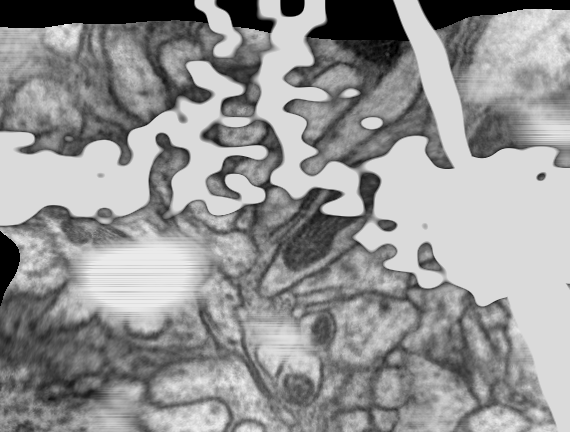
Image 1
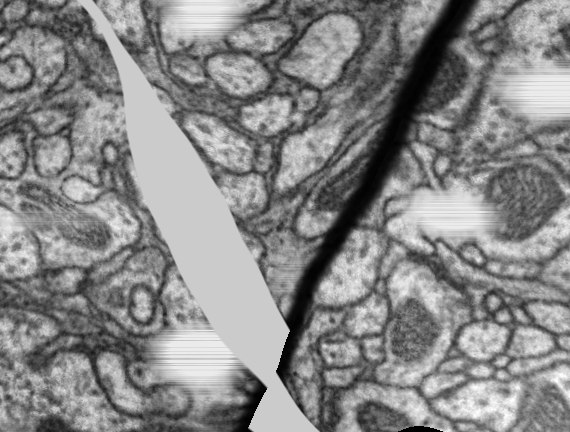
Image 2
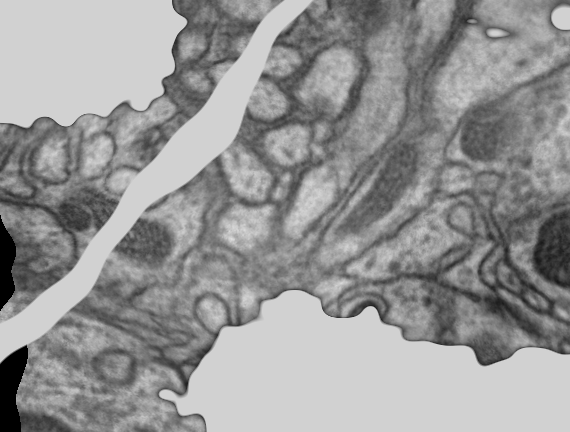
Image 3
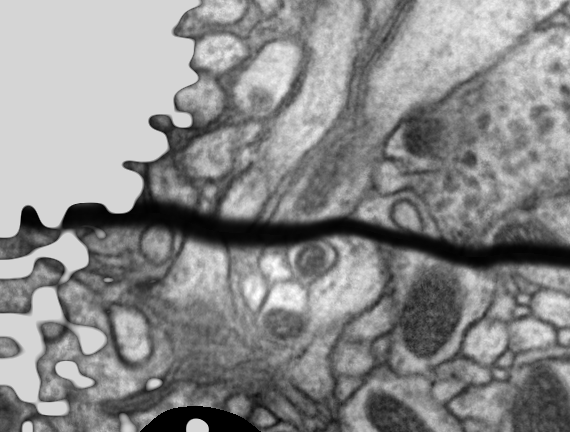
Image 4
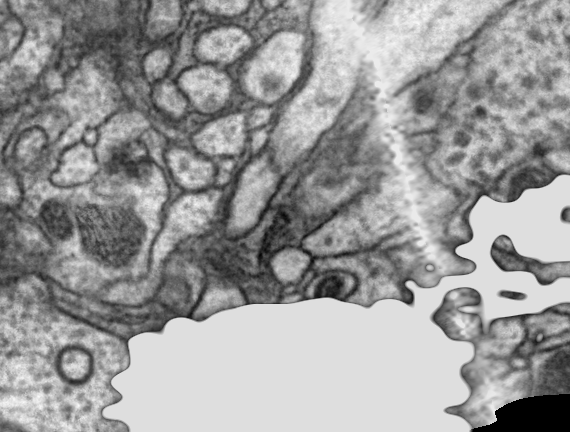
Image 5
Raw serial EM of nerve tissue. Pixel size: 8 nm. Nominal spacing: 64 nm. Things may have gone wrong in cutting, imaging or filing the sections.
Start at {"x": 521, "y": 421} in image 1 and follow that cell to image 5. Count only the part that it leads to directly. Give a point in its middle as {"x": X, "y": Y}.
{"x": 502, "y": 336}

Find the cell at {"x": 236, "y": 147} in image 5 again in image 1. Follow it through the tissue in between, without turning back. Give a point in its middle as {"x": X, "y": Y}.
{"x": 254, "y": 172}

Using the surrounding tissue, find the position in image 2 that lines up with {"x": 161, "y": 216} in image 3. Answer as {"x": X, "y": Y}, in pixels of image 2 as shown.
{"x": 99, "y": 211}

